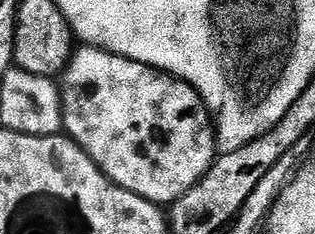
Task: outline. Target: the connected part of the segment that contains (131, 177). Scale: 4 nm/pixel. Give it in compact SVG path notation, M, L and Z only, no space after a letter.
M83 45L75 49L62 71L60 91L65 133L106 173L107 178L150 202L174 203L201 181L216 159L216 130L212 119L202 104L202 97L180 78L172 78L151 66L106 50Z

